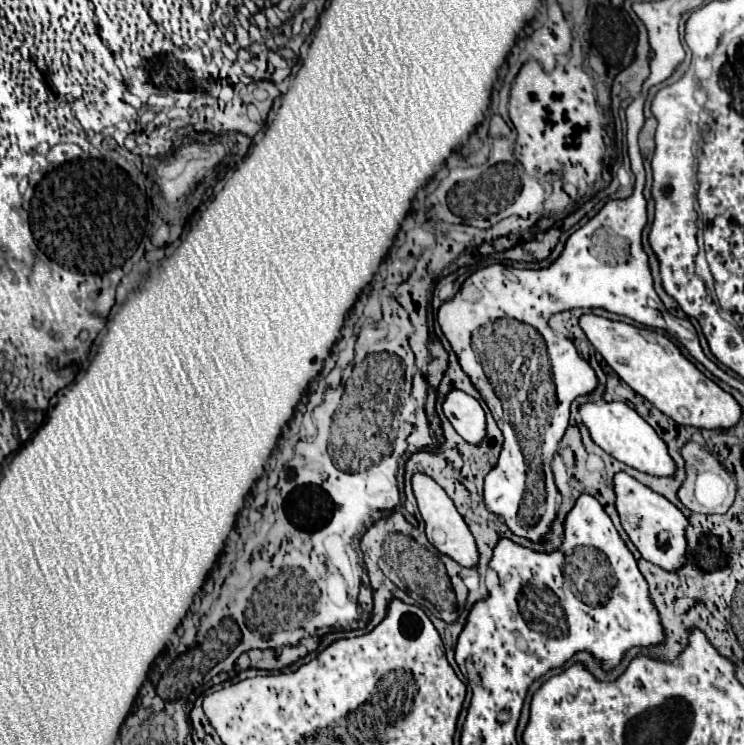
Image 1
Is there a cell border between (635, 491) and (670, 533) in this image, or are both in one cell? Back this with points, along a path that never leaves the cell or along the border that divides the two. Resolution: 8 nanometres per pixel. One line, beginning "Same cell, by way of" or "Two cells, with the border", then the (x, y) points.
Same cell, by way of (672, 532)

